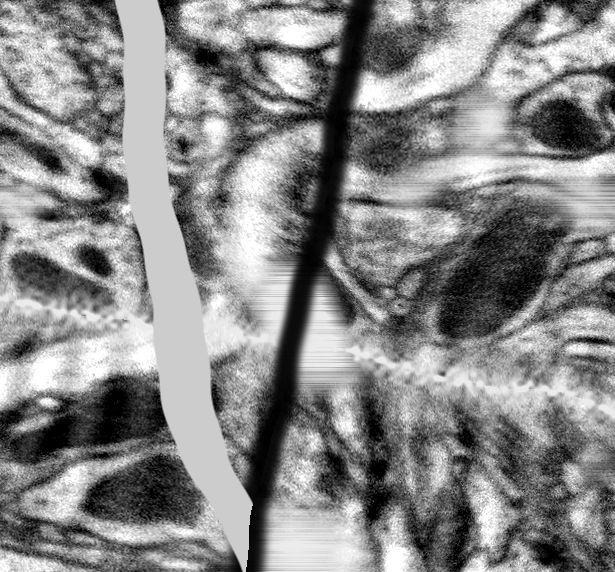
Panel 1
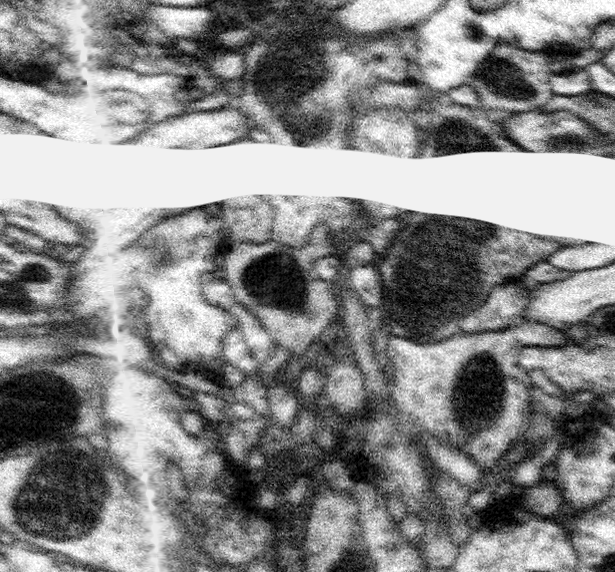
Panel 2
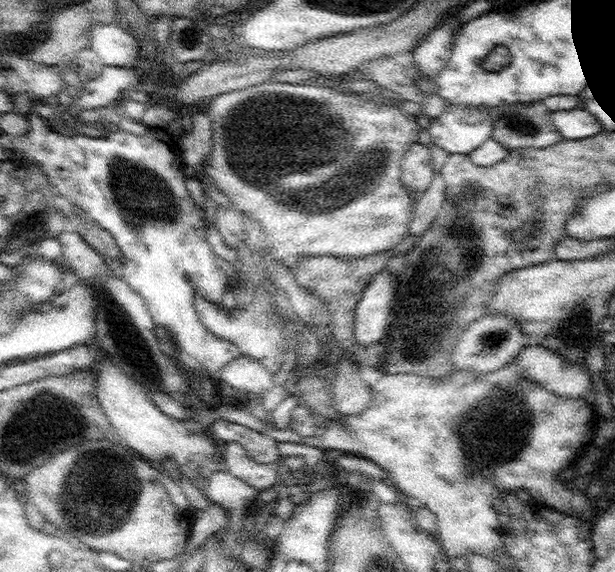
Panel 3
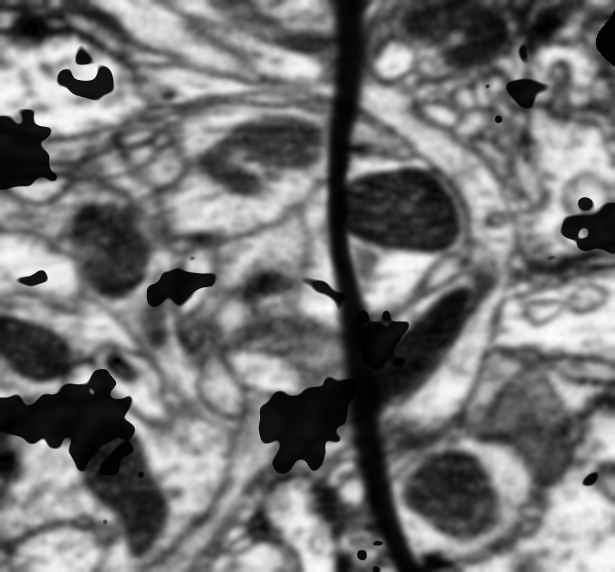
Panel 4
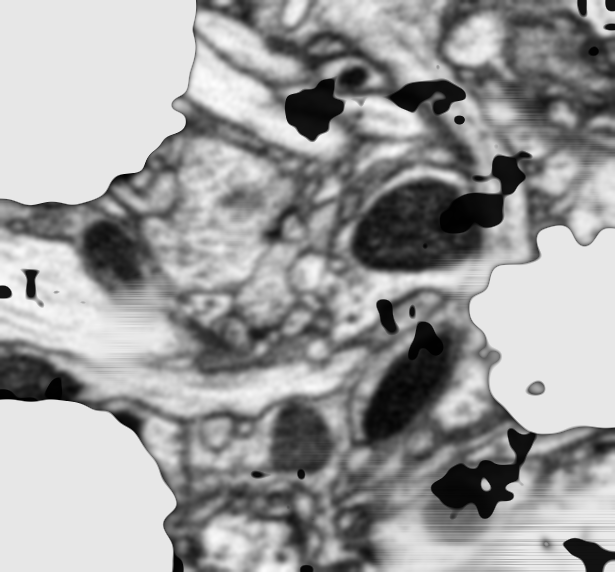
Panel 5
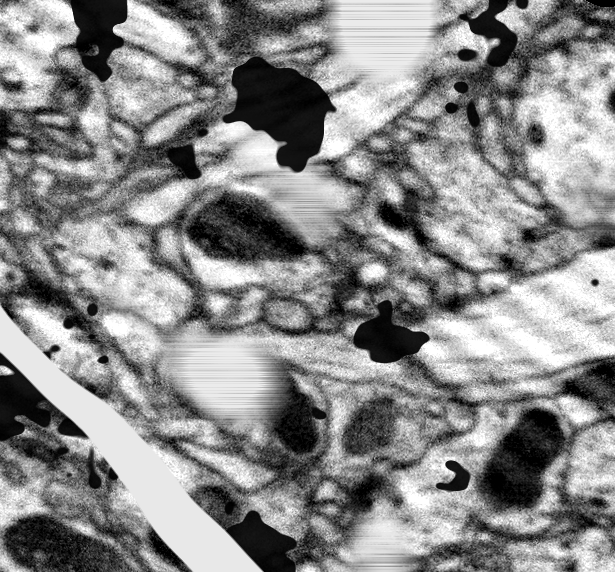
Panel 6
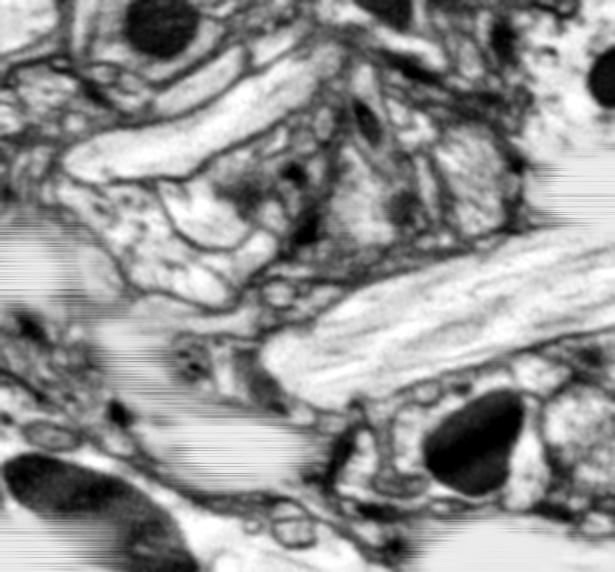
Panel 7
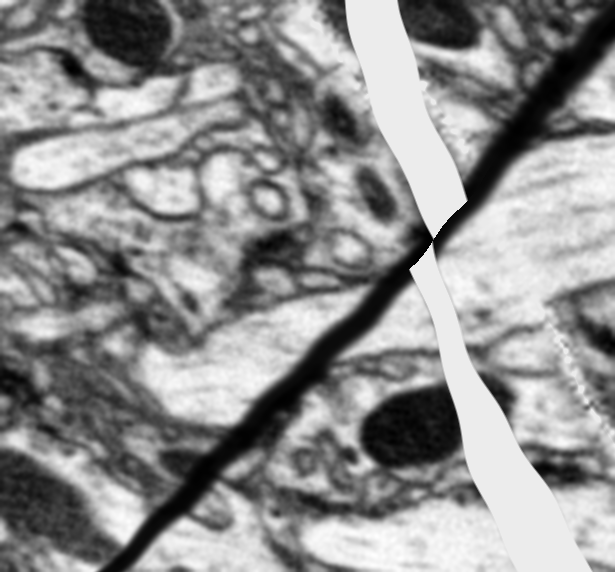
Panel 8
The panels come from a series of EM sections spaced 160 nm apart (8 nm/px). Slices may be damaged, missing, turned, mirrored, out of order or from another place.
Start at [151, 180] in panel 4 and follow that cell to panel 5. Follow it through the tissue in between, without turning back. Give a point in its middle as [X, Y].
[159, 199]

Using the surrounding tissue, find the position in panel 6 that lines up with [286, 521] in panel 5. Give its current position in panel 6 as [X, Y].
[370, 504]

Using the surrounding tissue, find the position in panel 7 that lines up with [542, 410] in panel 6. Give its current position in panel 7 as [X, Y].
[507, 379]

